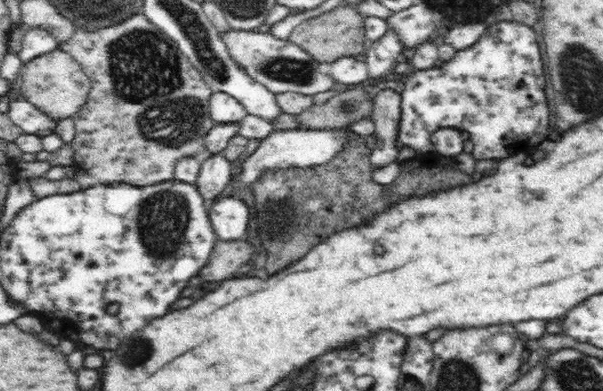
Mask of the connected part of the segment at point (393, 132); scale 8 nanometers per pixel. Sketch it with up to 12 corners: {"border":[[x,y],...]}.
{"border":[[401,94],[373,95],[376,126],[370,162],[384,167],[398,157]]}

